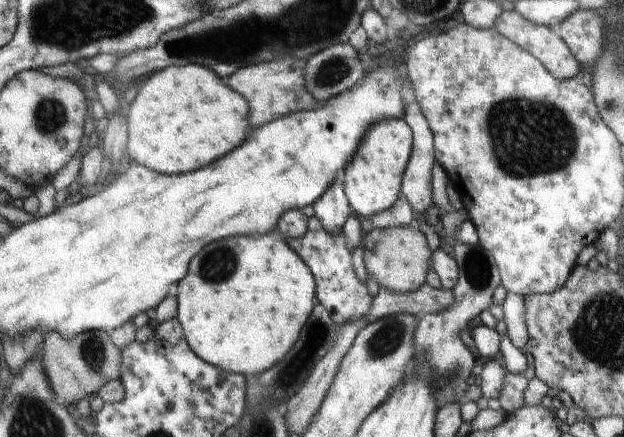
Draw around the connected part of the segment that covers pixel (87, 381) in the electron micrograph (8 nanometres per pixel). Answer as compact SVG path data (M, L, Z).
M49 331L44 338L39 358L47 371L47 378L55 390L57 400L72 410L83 396L95 394L107 382L119 379L119 366L122 365L119 350L105 331L84 332L72 339Z

